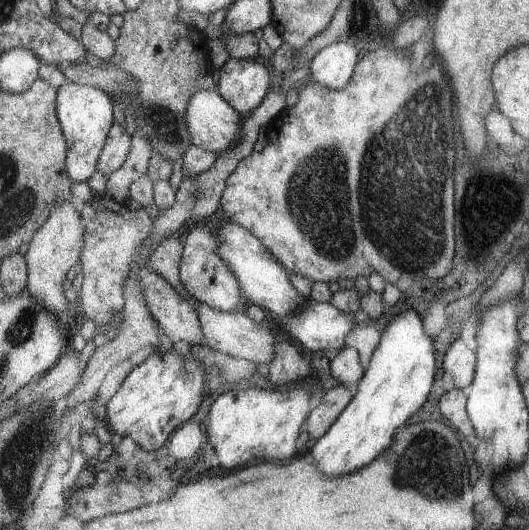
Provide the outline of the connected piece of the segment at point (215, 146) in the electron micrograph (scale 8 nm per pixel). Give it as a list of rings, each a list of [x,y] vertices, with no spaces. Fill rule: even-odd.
[[[201,89],[193,93],[184,118],[190,144],[204,151],[225,150],[239,130],[239,113],[217,90]]]

